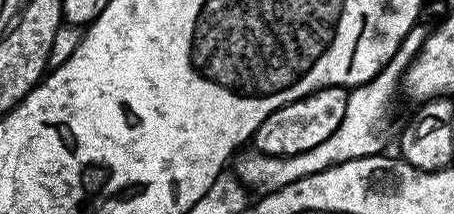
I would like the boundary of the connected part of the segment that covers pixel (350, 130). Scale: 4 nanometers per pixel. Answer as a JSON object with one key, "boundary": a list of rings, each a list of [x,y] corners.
{"boundary":[[[417,24],[406,34],[397,52],[390,61],[380,70],[378,76],[370,79],[366,84],[353,87],[346,102],[345,115],[342,118],[338,129],[327,140],[322,140],[315,148],[307,152],[291,154],[290,157],[272,157],[262,153],[255,148],[242,148],[233,155],[230,168],[245,187],[251,191],[258,191],[259,195],[272,194],[274,191],[288,187],[308,175],[317,174],[320,171],[328,170],[339,163],[346,163],[352,159],[364,158],[366,155],[376,155],[385,151],[384,147],[388,142],[388,124],[386,114],[390,100],[396,90],[399,91],[403,74],[408,70],[409,64],[416,58],[417,52],[422,44],[428,39],[429,27],[424,24]]]}

